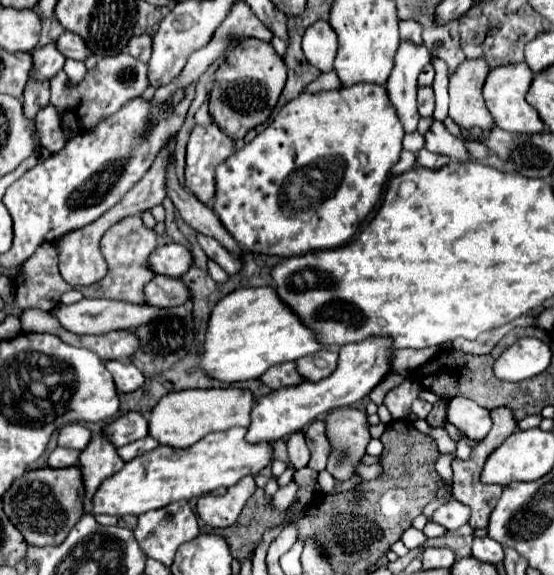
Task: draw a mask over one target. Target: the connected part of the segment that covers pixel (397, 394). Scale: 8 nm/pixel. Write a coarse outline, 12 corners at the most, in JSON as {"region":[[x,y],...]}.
{"region":[[403,380],[389,390],[385,406],[395,420],[409,418],[421,392],[419,382]]}

